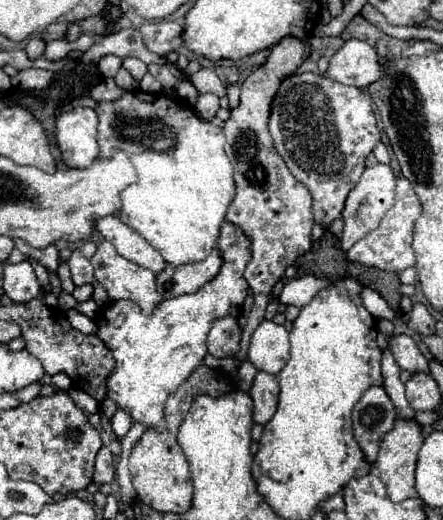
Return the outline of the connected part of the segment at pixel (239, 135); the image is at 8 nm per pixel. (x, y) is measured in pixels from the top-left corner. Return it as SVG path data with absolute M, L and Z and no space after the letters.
M284 38L276 46L272 46L272 54L266 64L252 72L242 84L240 106L232 110L232 118L224 126L226 136L226 154L234 166L234 182L236 182L236 198L228 208L228 220L236 224L252 242L252 260L244 270L244 278L254 296L254 306L248 314L248 322L242 330L240 350L236 352L236 360L246 360L250 336L264 320L266 306L270 302L272 286L278 278L284 276L284 270L298 260L312 246L312 196L308 188L298 182L292 172L286 168L284 160L274 150L270 132L268 132L268 116L272 98L280 86L280 82L290 76L302 60L306 60L310 48L298 38Z

